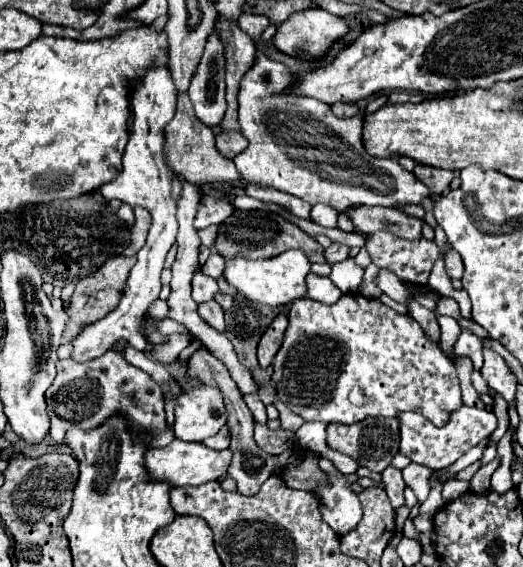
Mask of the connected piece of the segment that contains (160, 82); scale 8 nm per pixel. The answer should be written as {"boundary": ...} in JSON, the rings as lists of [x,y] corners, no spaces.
{"boundary":[[[151,64],[145,70],[145,78],[137,84],[133,96],[131,96],[131,106],[135,110],[135,126],[133,126],[133,136],[127,142],[125,154],[123,154],[123,170],[121,174],[101,186],[97,192],[103,196],[103,200],[121,200],[125,204],[131,206],[143,206],[151,212],[153,222],[149,228],[149,236],[145,246],[137,252],[137,264],[133,266],[121,302],[119,306],[107,314],[103,320],[97,320],[93,324],[87,326],[87,330],[77,336],[75,340],[75,350],[73,350],[73,360],[77,362],[87,362],[103,352],[107,352],[111,348],[111,344],[119,338],[125,338],[131,346],[135,346],[137,350],[145,350],[147,342],[141,334],[141,318],[145,316],[149,304],[159,298],[159,274],[163,270],[163,262],[165,262],[165,254],[169,252],[169,248],[175,244],[177,238],[177,204],[171,198],[171,170],[165,164],[165,156],[163,156],[163,142],[165,142],[165,126],[169,124],[169,120],[175,116],[175,106],[177,106],[177,90],[175,90],[175,82],[173,82],[173,74],[169,70],[167,64]]]}

